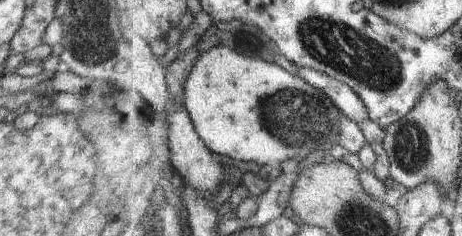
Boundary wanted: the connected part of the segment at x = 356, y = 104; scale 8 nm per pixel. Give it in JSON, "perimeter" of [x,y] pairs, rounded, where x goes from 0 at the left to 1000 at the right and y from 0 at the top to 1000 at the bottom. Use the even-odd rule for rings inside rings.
{"perimeter":[[[643,275],[645,309],[669,343],[680,369],[701,381],[701,394],[727,436],[727,453],[738,462],[751,496],[771,508],[775,521],[803,508],[801,470],[788,436],[788,419],[773,398],[773,386],[751,352],[740,352],[714,326],[708,309],[693,309],[667,284]]]}

